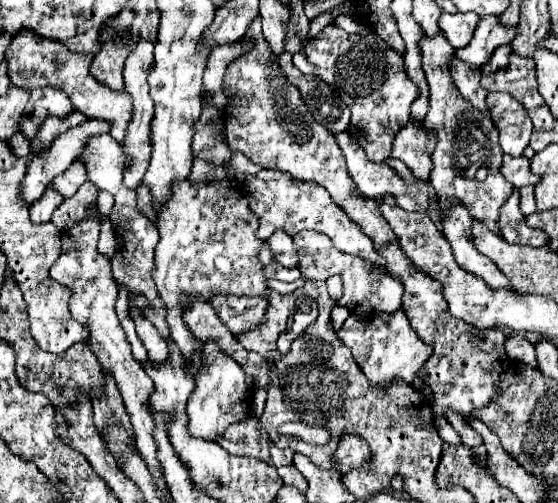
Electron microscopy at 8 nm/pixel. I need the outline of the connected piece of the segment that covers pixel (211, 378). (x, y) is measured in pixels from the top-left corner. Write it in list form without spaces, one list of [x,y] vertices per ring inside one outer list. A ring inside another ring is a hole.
[[[215,340],[205,342],[203,366],[199,368],[199,374],[195,376],[195,384],[197,384],[195,392],[191,394],[191,400],[187,402],[187,414],[191,420],[193,436],[215,440],[215,436],[219,436],[223,428],[249,416],[249,386],[245,382],[245,370],[235,360],[231,360],[231,356],[221,352]]]

